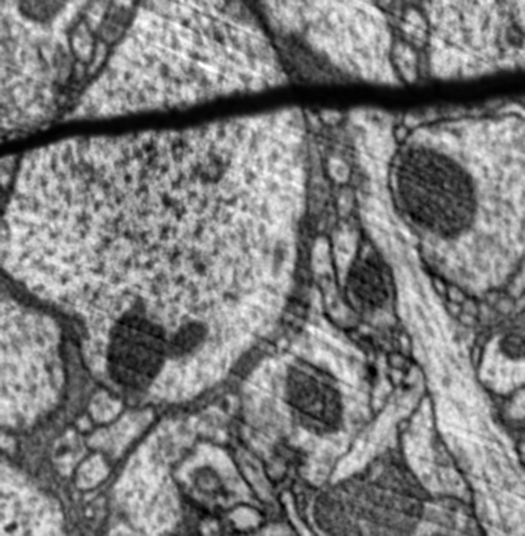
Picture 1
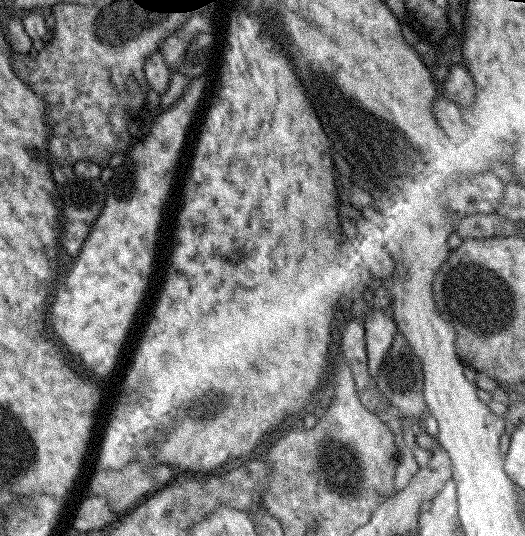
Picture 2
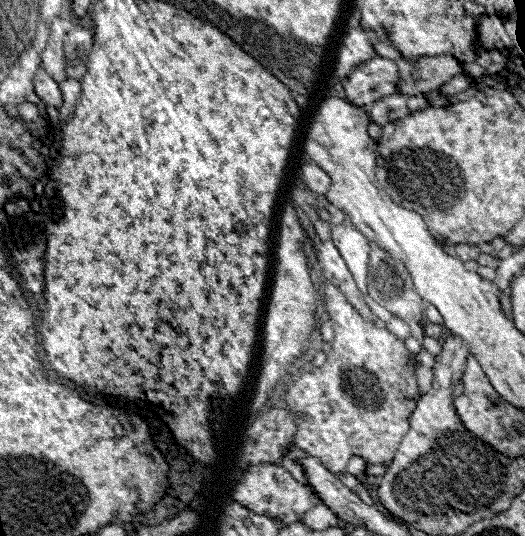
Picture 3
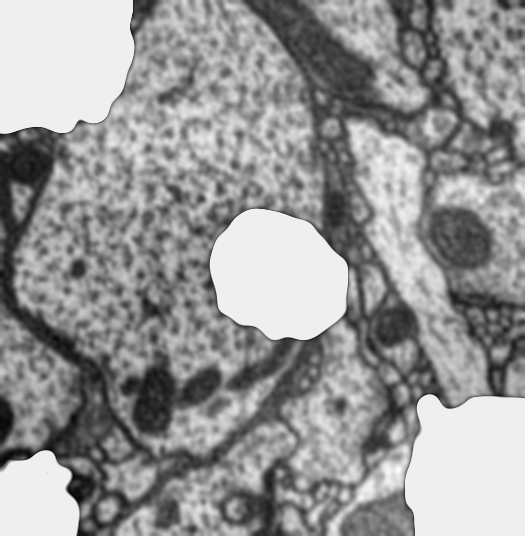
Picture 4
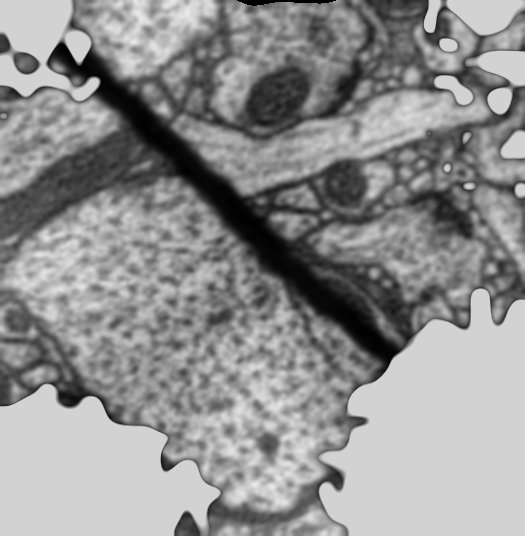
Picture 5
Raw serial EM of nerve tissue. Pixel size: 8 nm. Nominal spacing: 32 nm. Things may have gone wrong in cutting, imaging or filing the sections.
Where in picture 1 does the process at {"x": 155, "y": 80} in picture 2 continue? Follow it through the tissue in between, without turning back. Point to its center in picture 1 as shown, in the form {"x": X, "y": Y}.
{"x": 83, "y": 42}

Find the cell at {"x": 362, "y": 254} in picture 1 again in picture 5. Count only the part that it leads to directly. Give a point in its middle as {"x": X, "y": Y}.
{"x": 352, "y": 189}

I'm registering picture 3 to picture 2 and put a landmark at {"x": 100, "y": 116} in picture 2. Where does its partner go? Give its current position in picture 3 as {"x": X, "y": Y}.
{"x": 11, "y": 152}

